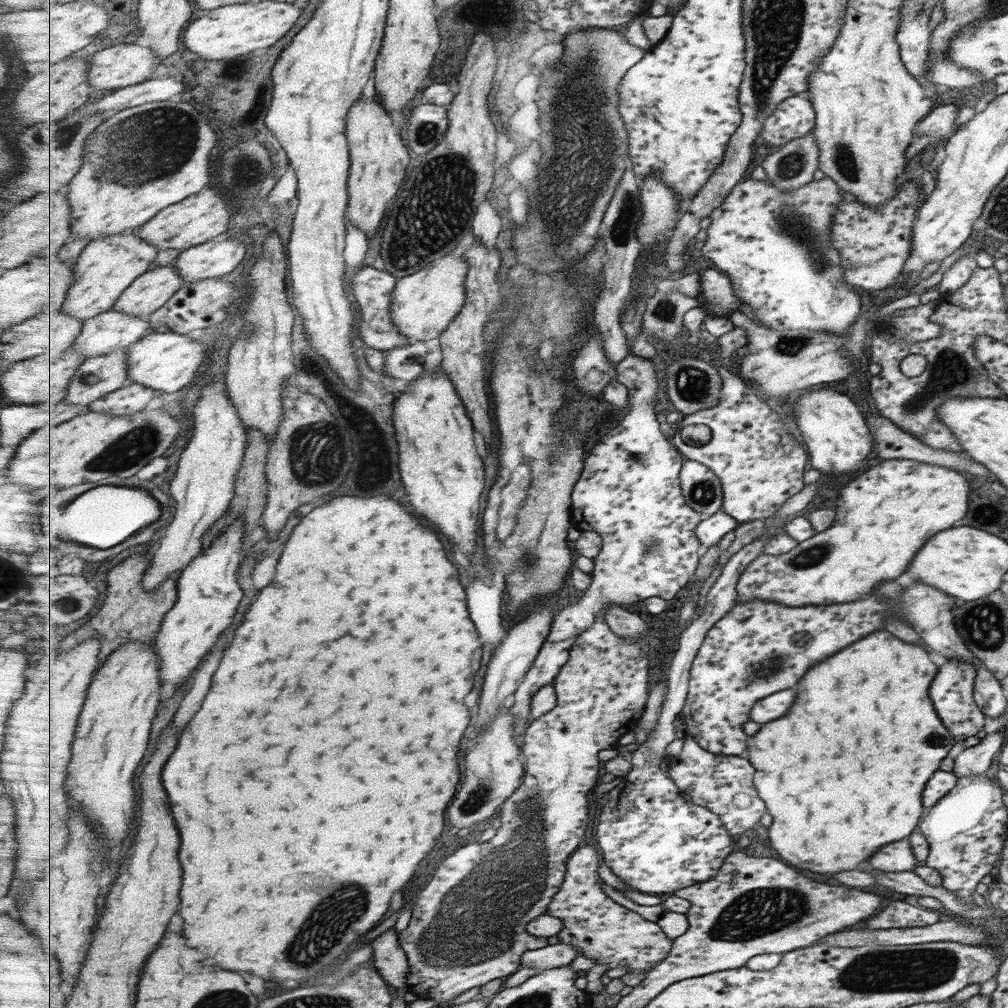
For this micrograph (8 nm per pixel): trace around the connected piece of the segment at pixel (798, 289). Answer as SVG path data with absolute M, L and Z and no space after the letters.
M751 177L741 181L725 198L723 205L711 214L712 222L706 230L707 239L701 251L715 267L731 278L735 294L748 313L772 330L815 330L844 336L846 329L861 310L859 296L843 282L843 268L839 250L831 248L831 220L839 202L846 195L840 194L829 177L812 179L807 185L783 191L771 181Z

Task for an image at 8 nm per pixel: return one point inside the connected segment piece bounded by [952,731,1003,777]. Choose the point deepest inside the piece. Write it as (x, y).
(974, 760)

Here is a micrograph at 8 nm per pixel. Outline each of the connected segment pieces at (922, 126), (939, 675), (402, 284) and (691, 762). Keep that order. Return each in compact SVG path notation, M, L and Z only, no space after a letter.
M953 104L933 107L924 118L919 120L916 136L927 135L933 142L937 141L943 134L949 132L949 128L953 128L959 109Z
M947 659L933 676L931 686L929 686L929 698L931 698L931 702L939 714L939 720L943 722L943 726L955 742L963 742L967 737L975 737L977 732L983 728L984 715L975 705L972 696L975 676L975 665L973 663Z
M448 254L424 270L398 279L391 306L391 319L400 332L409 338L409 344L439 340L450 328L451 322L461 312L467 300L466 282L469 270L470 264L465 257L457 258L453 254Z
M685 735L683 752L672 758L670 766L664 771L674 777L681 792L688 794L691 802L719 814L727 831L733 836L741 836L746 829L753 829L765 814L769 814L754 781L756 768L747 756L723 756L707 752Z

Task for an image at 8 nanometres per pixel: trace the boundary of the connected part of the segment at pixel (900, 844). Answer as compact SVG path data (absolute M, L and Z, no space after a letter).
M901 839L897 842L889 842L887 846L883 846L883 850L877 850L871 856L869 864L871 868L883 872L913 871L917 866L917 859L911 853L907 839Z

